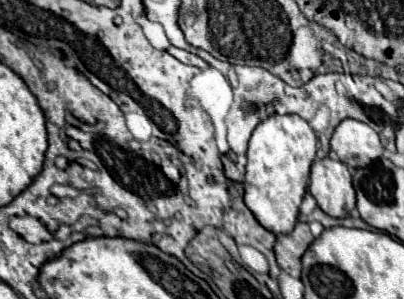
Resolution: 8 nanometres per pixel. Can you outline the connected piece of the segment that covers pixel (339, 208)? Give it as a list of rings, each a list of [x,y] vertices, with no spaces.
[[[328,156],[314,160],[308,192],[316,198],[318,206],[334,218],[346,218],[356,208],[352,176],[340,160]]]

